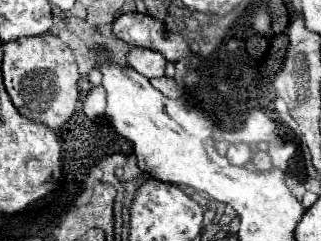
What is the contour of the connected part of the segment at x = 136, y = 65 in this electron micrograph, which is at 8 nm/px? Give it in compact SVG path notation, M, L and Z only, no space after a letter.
M131 47L131 51L127 53L127 63L129 67L133 67L137 73L141 73L143 77L151 79L151 77L163 77L165 75L165 57L161 53L155 53L153 49L139 49L139 47Z

